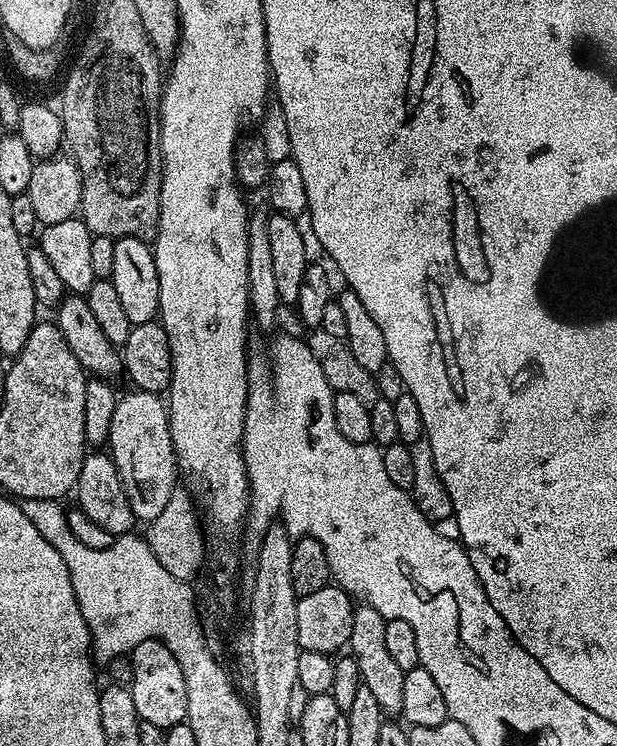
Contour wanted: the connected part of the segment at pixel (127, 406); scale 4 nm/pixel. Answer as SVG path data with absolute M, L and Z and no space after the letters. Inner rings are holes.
M128 390L125 396L121 395L114 406L106 444L114 466L118 466L122 490L126 490L126 498L130 498L130 510L134 510L137 521L150 522L158 518L158 514L166 510L170 494L178 490L176 451L172 445L165 397L139 390Z

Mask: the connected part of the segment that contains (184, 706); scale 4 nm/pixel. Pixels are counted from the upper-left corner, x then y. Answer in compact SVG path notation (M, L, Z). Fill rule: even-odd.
M161 640L138 642L138 646L130 653L132 661L132 679L130 687L134 698L134 710L138 710L141 720L154 722L154 726L162 726L165 730L176 724L183 724L188 719L188 695L186 694L186 678L182 678L182 666L178 666L178 656Z

